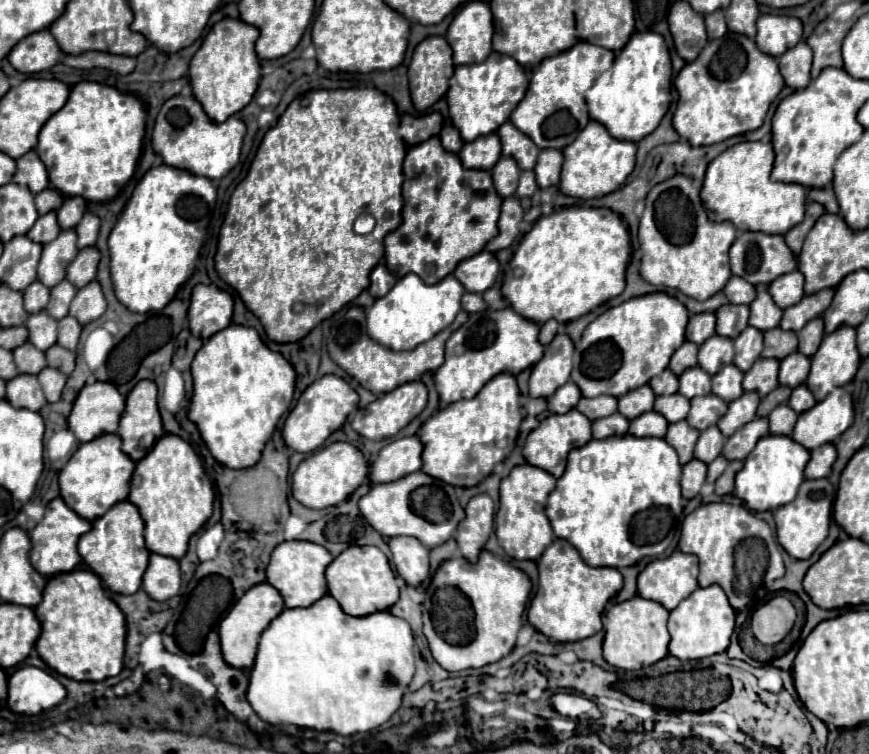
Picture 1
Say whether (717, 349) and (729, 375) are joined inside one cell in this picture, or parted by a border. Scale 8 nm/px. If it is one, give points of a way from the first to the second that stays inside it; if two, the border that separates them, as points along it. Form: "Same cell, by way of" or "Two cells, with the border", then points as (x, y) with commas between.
Two cells, with the border (712, 377), (715, 374), (718, 374), (719, 370), (721, 370), (723, 366), (733, 363)

